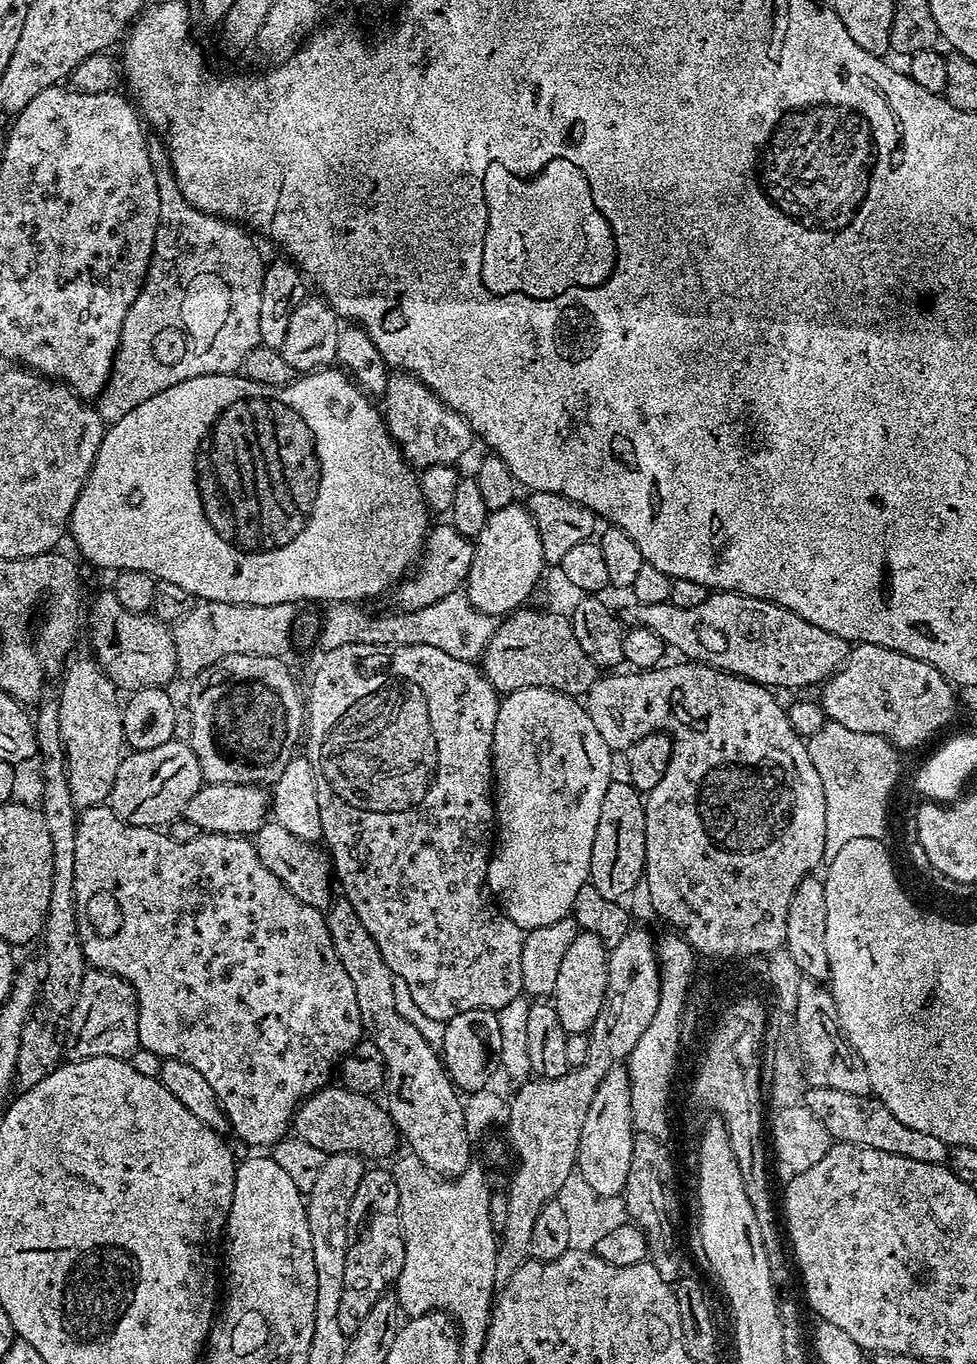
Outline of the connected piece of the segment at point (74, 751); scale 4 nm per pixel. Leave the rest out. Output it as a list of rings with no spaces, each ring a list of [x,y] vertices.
[[[73,659],[67,665],[58,699],[70,798],[77,810],[103,805],[111,797],[120,761],[126,752],[122,704],[116,701],[118,689],[95,659],[87,659]]]

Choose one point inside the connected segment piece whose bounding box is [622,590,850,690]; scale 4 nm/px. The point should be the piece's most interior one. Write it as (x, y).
(755, 639)

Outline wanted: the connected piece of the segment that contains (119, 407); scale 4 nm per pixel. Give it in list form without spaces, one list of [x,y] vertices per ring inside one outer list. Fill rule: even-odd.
[[[157,163],[154,171],[160,225],[156,231],[148,279],[122,326],[114,378],[109,379],[108,387],[98,397],[100,419],[108,424],[118,422],[118,418],[130,414],[134,406],[146,402],[146,398],[154,398],[154,394],[162,394],[162,390],[170,390],[170,386],[178,386],[178,382],[199,376],[226,376],[243,369],[245,358],[260,344],[258,310],[262,306],[266,260],[248,245],[243,236],[245,233],[237,225],[216,216],[207,216],[186,202],[172,175],[171,164]]]

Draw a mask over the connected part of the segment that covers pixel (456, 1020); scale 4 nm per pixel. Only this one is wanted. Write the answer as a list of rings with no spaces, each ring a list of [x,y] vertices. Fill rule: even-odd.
[[[490,1008],[462,1010],[443,1025],[442,1059],[448,1077],[461,1093],[471,1094],[489,1087],[488,1079],[498,1068],[501,1055],[501,1027],[497,1013]]]

